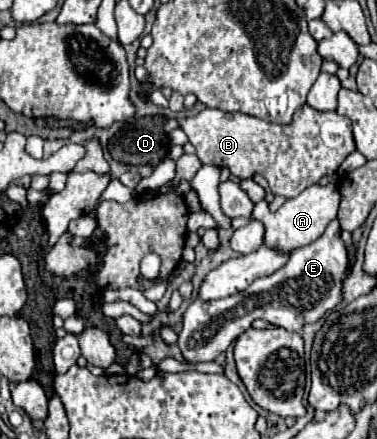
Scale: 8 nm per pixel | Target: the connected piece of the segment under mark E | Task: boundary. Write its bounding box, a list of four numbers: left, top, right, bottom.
[179,220,347,364]

